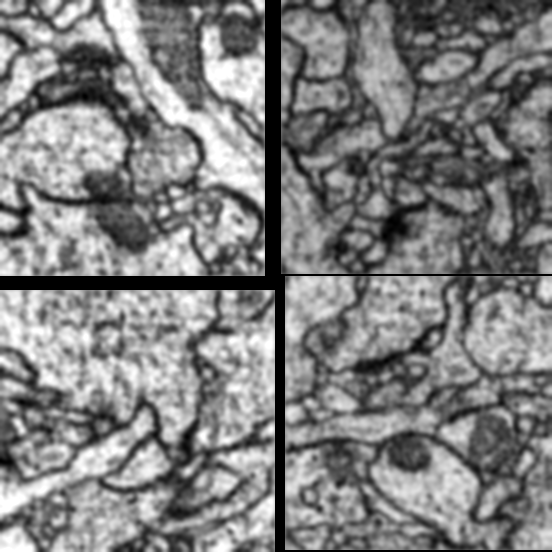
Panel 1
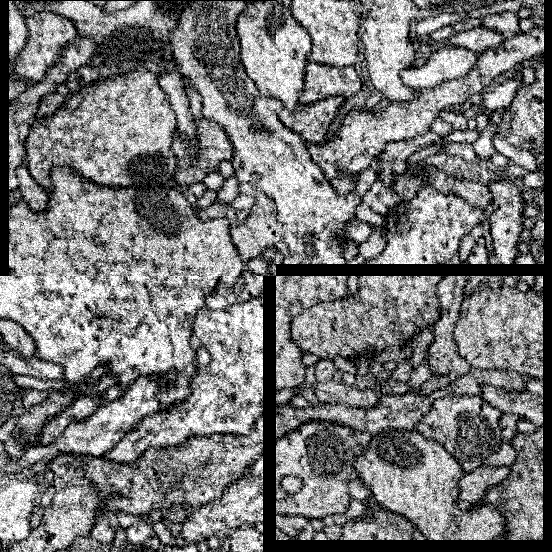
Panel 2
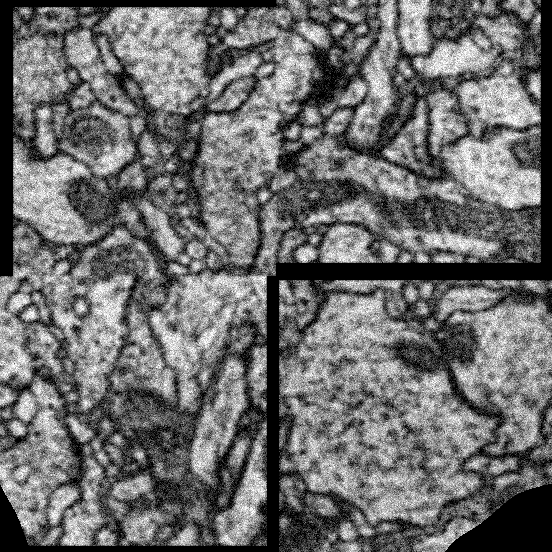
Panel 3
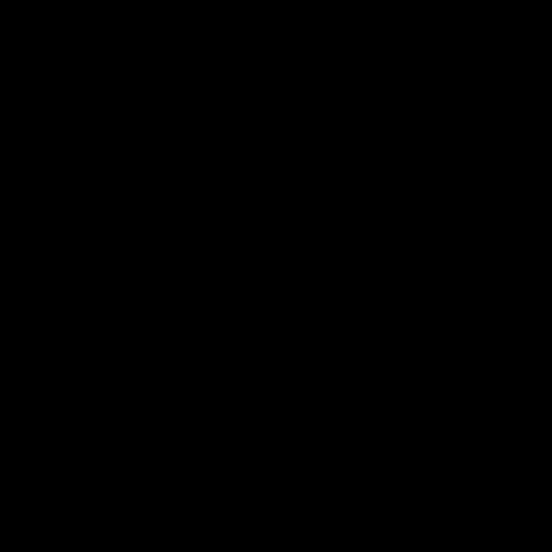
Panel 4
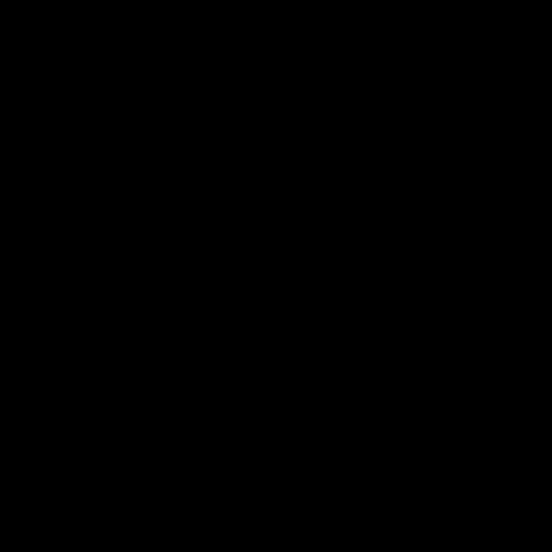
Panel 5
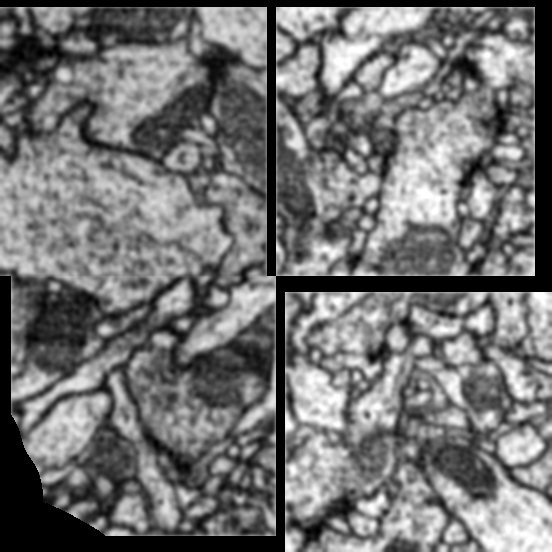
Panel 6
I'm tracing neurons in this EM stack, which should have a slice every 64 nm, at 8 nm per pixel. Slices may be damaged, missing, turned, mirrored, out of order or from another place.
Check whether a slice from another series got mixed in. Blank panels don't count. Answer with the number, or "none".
none

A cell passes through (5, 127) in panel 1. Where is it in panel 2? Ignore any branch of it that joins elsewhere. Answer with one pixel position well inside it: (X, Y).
(52, 103)

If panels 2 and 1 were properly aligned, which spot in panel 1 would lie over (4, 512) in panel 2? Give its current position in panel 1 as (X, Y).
(15, 542)

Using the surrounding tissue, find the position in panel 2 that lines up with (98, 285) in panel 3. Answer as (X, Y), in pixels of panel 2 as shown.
(303, 462)

